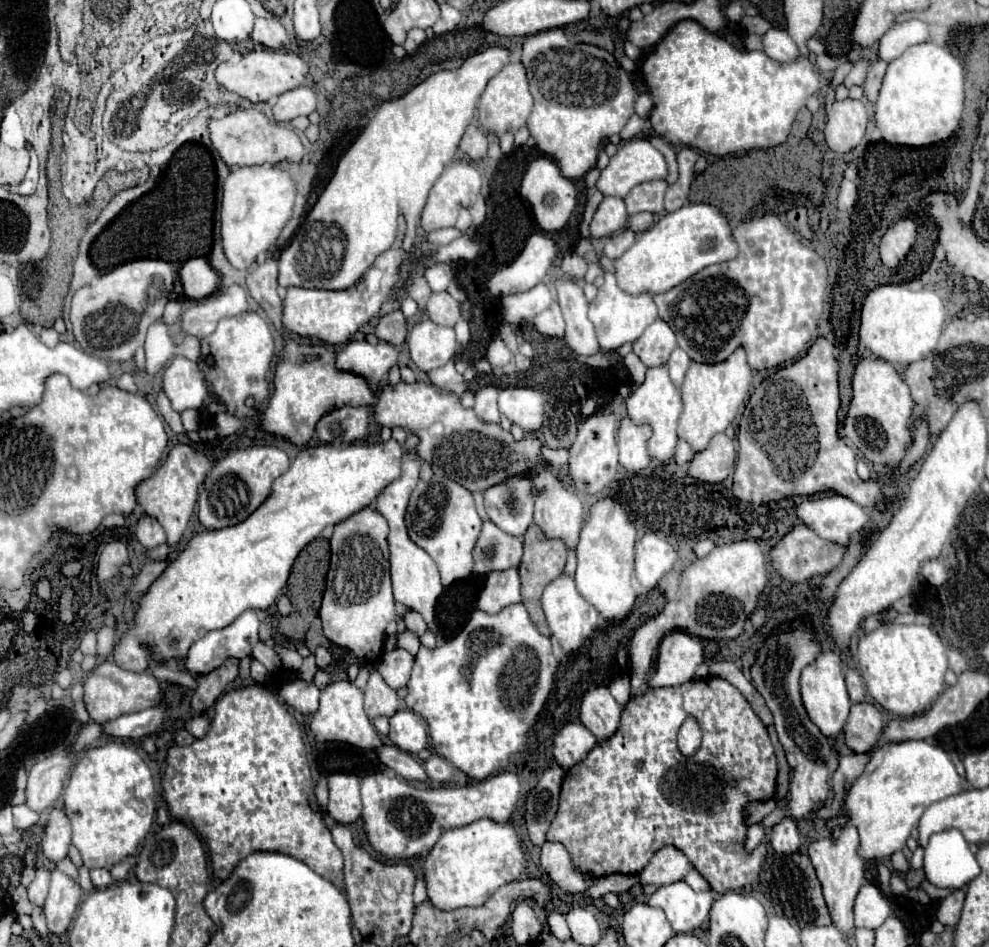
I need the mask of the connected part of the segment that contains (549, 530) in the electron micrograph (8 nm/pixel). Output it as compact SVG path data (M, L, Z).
M537 469L533 483L535 483L535 523L541 527L541 531L547 537L561 537L567 543L567 547L575 547L579 541L579 531L583 527L583 503L581 503L581 499L573 491L567 491L567 485L559 477L555 477L549 469Z

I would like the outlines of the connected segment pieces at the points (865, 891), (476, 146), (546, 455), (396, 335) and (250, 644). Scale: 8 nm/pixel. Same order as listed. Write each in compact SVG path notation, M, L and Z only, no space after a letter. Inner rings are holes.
M863 885L855 899L855 927L877 929L891 915L889 901L883 897L877 885Z
M469 125L469 129L465 131L459 149L471 159L471 161L479 161L483 157L487 157L487 149L489 149L489 137L483 129L479 129L477 125Z
M541 447L541 463L551 467L551 469L561 469L567 465L567 449L549 449L549 447Z
M395 311L391 315L385 315L377 329L375 329L375 335L385 341L385 343L391 343L391 345L403 345L405 341L405 333L407 333L407 325L405 325L405 317L401 311Z
M245 611L225 629L209 631L205 637L197 639L189 649L189 657L185 659L185 669L183 671L193 675L193 677L207 675L213 669L217 669L219 665L223 665L229 657L233 657L237 661L241 661L243 657L249 657L257 643L259 643L259 617L257 617L255 611Z

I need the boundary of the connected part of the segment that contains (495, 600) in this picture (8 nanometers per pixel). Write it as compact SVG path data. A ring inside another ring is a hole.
M507 569L503 573L489 573L487 585L479 595L477 607L485 613L497 613L507 605L519 603L521 581L519 581L519 569Z

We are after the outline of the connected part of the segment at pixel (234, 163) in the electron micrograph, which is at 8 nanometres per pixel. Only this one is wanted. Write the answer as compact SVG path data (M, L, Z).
M237 109L229 115L215 119L211 117L209 123L209 135L213 141L213 147L217 149L219 157L227 167L243 167L243 165L277 165L277 163L301 163L305 149L301 145L301 139L291 127L283 127L277 121L271 121L263 111L259 109Z

